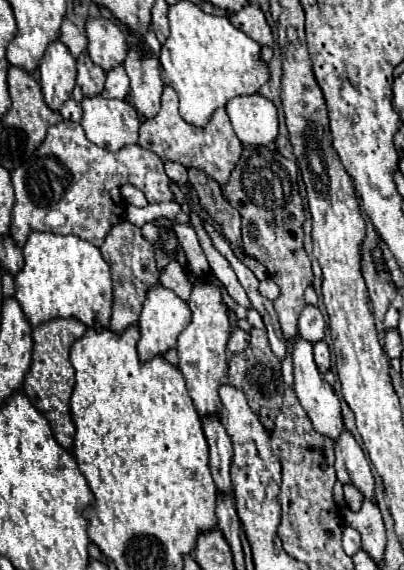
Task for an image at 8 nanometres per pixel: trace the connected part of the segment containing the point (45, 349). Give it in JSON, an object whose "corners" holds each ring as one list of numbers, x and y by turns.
{"corners":[[54,318,44,324,38,324,32,334,34,336,32,364,22,384,22,390,28,396,28,400,50,422,56,442,66,450,74,446,74,432,76,432,72,414,70,414,70,394,74,390,74,368,70,364,68,354,70,354,70,346,78,338,82,338,84,332,86,332,86,326,76,318]]}

